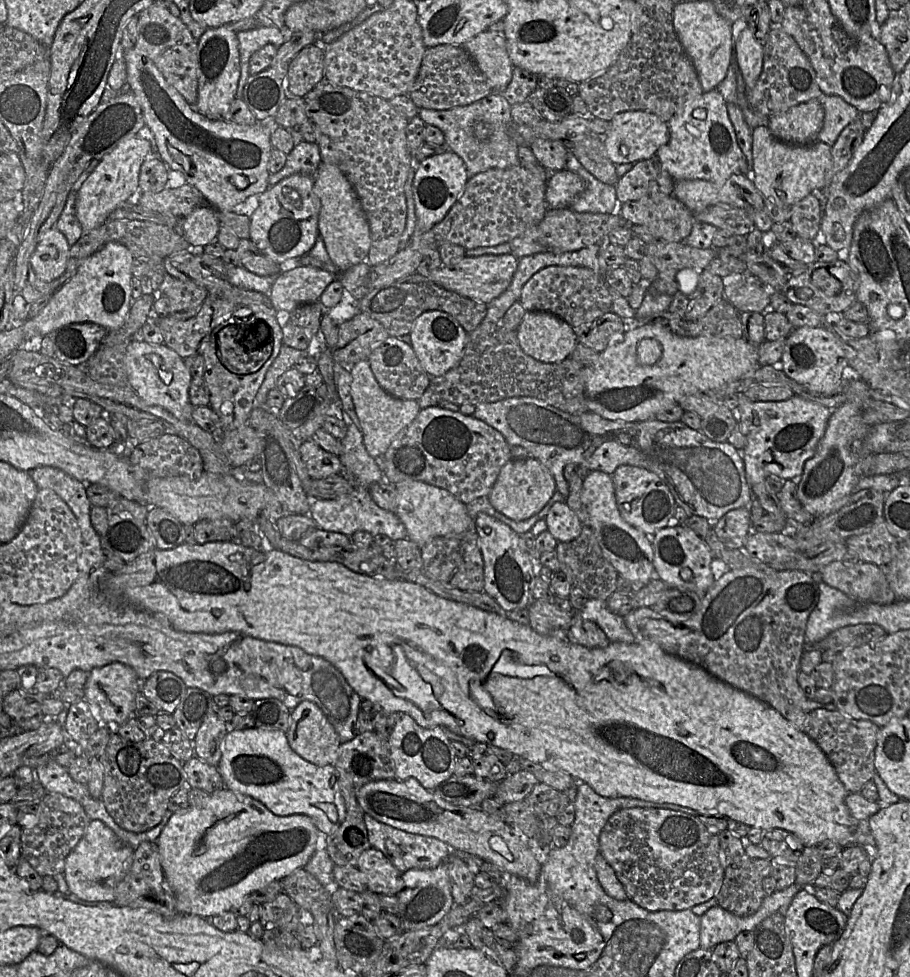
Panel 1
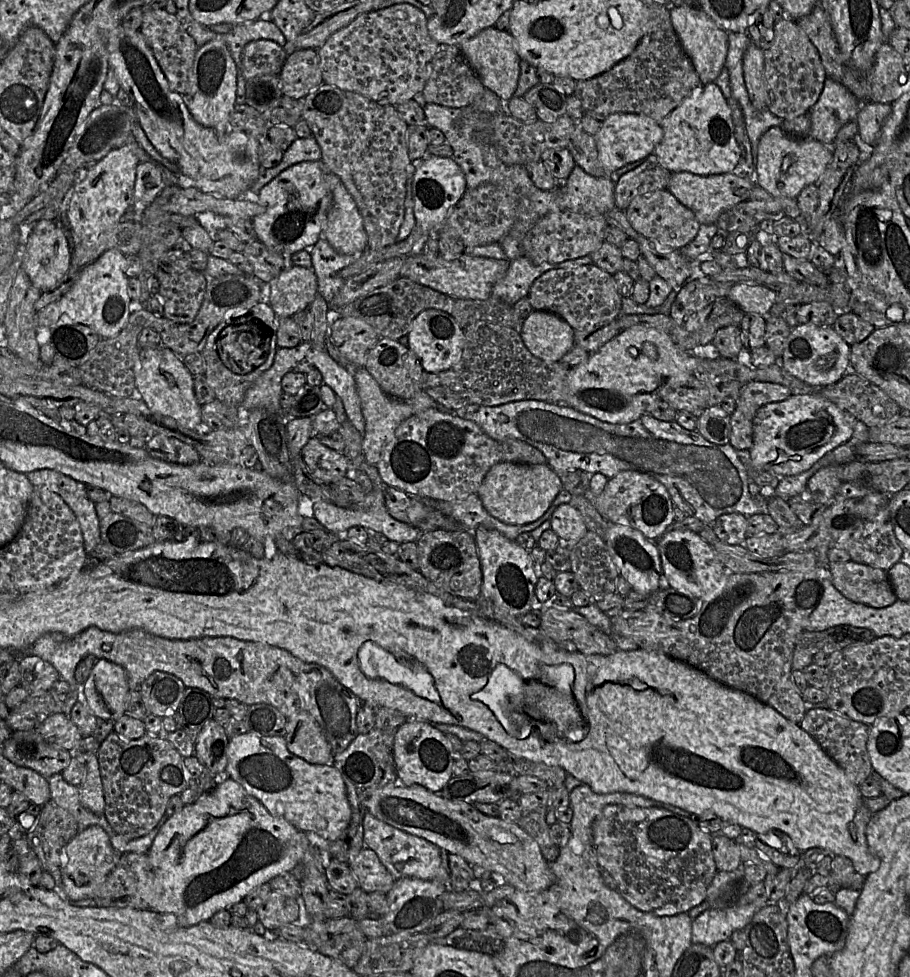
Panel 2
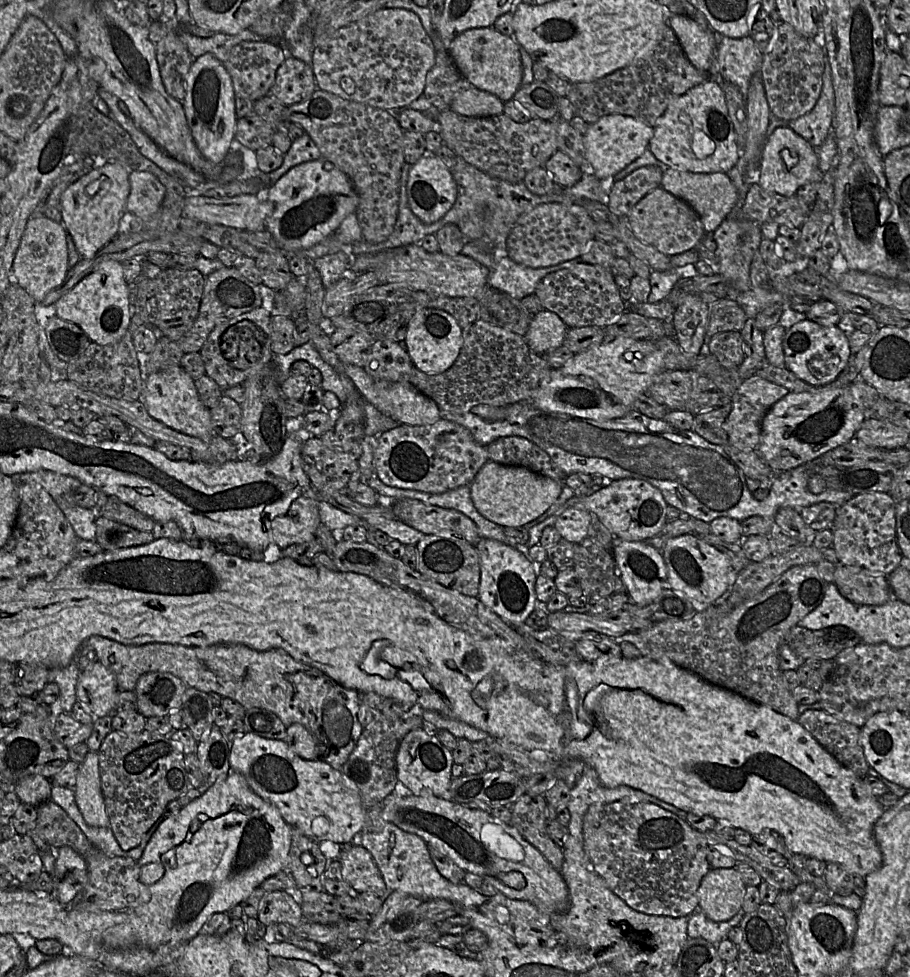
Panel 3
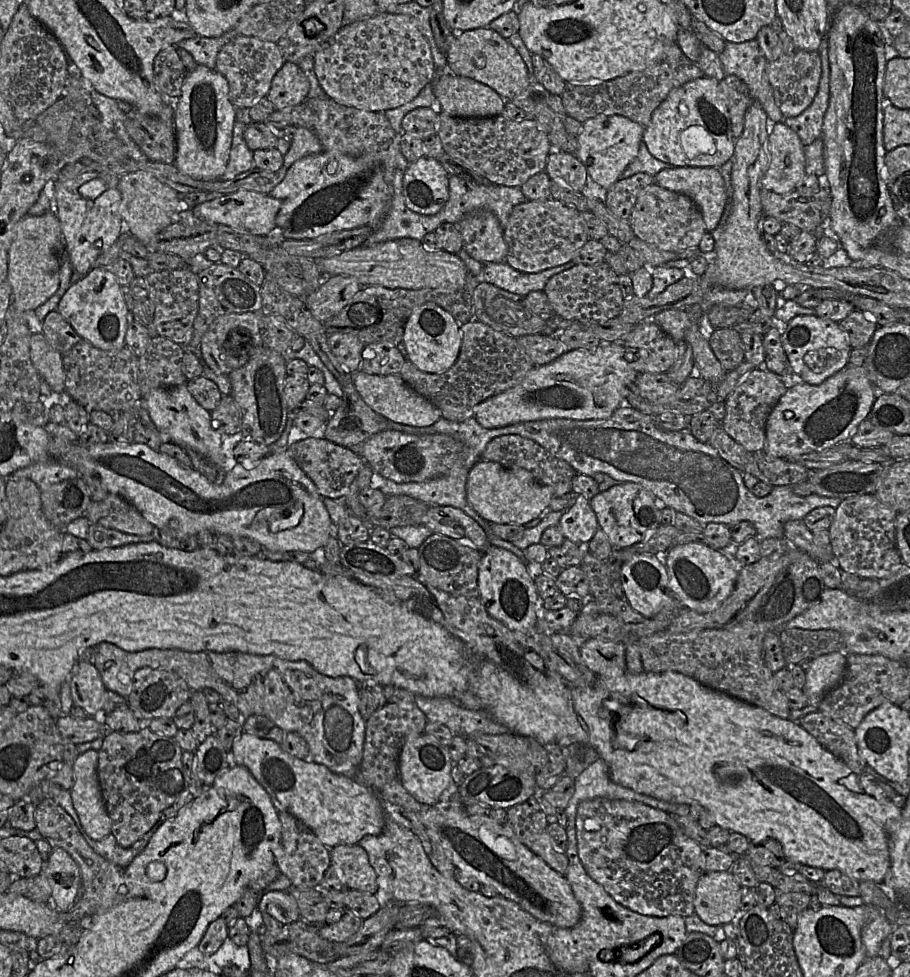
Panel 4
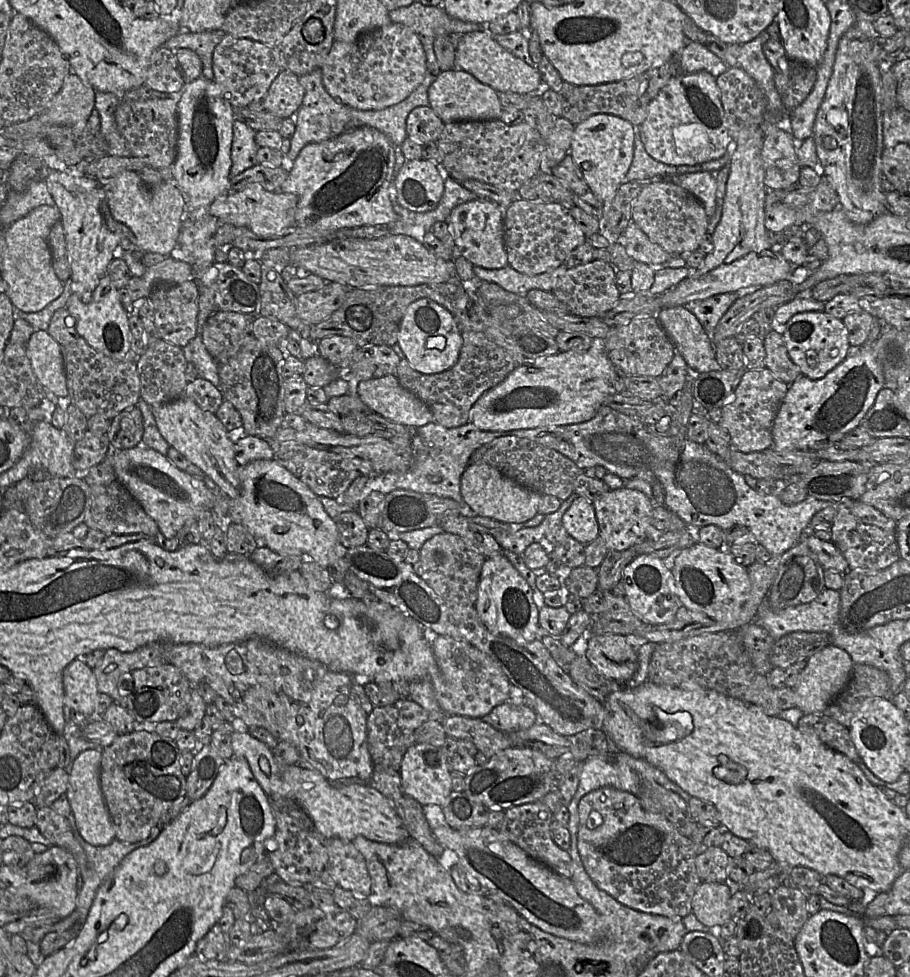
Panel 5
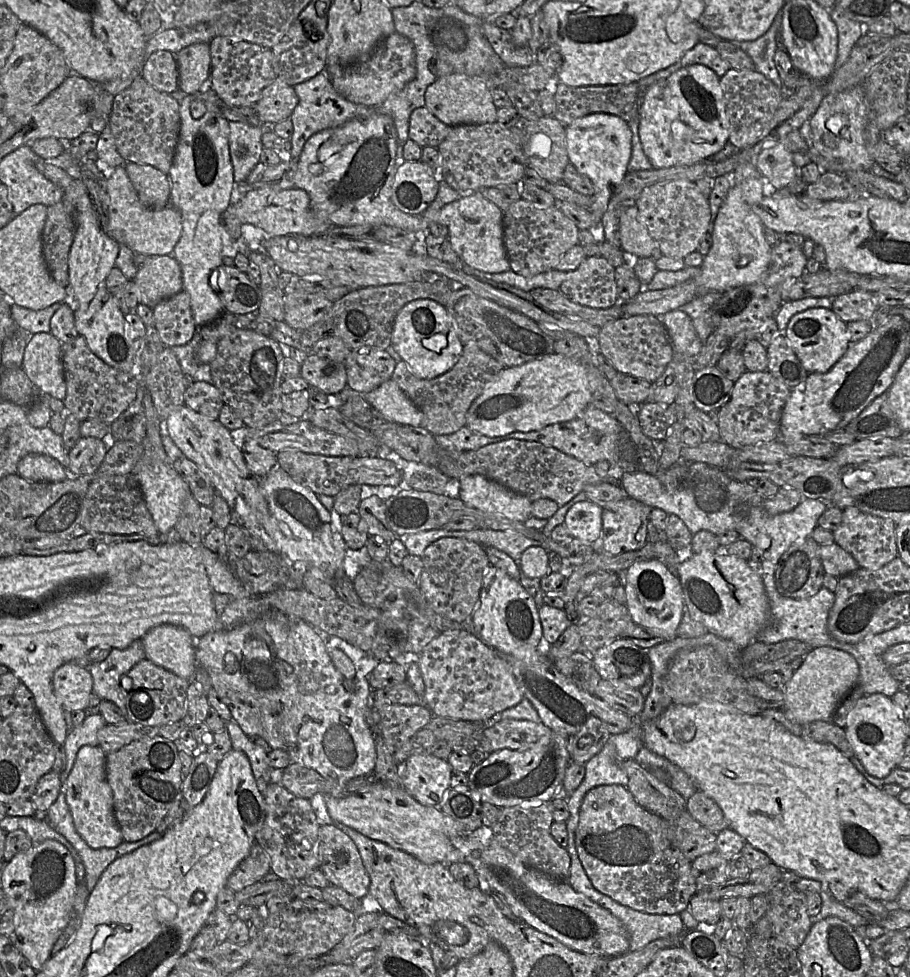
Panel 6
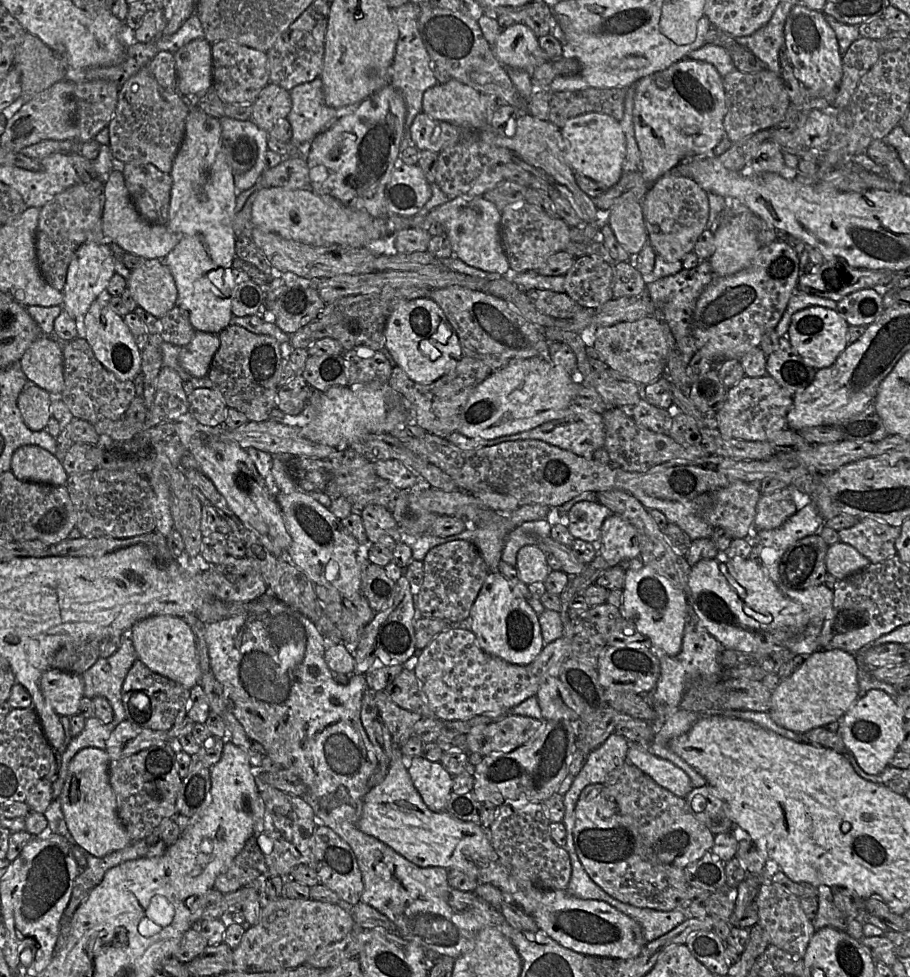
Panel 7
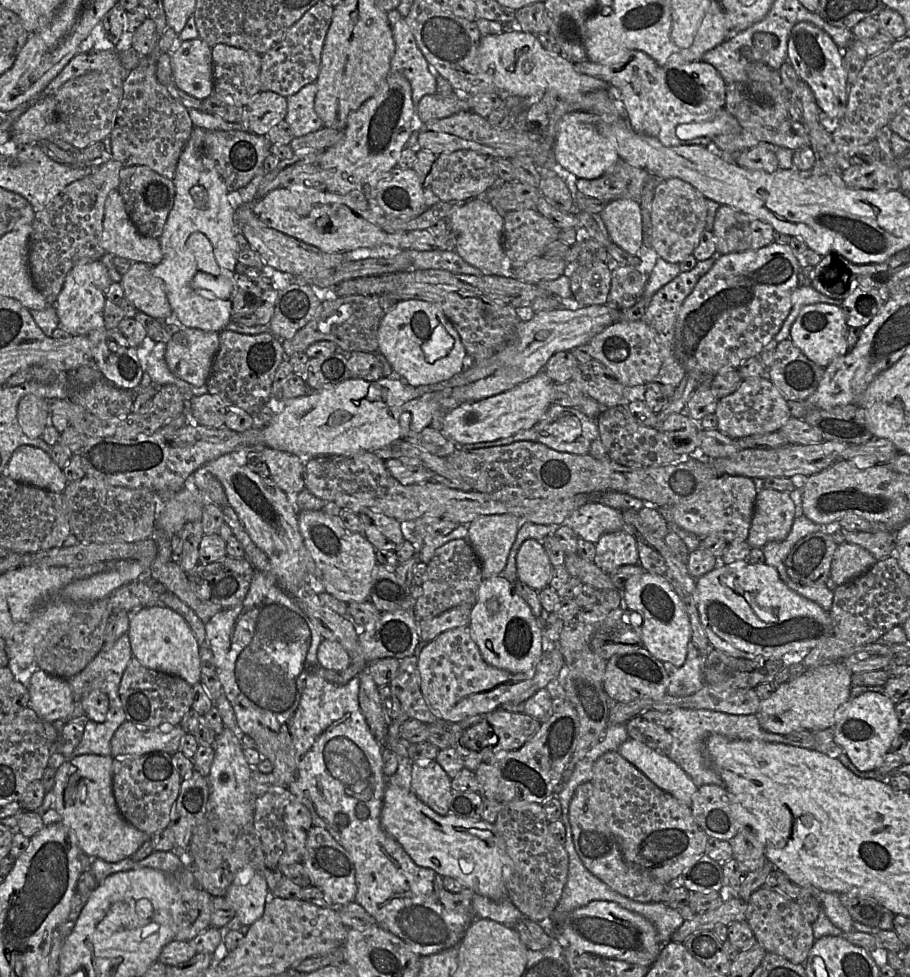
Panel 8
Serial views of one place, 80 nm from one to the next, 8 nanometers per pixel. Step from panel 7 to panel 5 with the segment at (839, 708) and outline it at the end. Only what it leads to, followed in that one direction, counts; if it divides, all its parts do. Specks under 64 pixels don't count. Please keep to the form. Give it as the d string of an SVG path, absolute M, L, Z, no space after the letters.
M832 644L810 656L801 672L795 691L796 708L807 714L823 714L850 681L854 662L843 649Z

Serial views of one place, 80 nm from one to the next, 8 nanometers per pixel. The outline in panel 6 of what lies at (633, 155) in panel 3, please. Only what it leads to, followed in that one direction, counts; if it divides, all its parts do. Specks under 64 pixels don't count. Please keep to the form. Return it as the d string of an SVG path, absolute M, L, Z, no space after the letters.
M591 113L575 119L566 126L568 158L578 172L587 176L594 185L595 193L588 209L594 218L594 226L600 224L614 190L628 172L632 153L632 131L626 121L609 113Z

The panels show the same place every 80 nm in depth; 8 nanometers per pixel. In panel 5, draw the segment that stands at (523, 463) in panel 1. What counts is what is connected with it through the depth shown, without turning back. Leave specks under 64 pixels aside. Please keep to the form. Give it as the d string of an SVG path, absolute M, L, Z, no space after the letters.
M469 464L461 478L464 502L478 515L510 524L524 523L538 514L542 495L506 477L498 469L485 464Z

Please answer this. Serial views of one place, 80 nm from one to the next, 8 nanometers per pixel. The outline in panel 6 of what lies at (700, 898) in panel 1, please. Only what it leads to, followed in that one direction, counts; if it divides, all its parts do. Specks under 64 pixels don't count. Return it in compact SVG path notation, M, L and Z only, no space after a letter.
M600 785L583 798L575 835L576 849L592 885L622 905L650 914L679 914L687 909L698 886L692 873L692 861L668 839L668 821L647 811L622 785Z

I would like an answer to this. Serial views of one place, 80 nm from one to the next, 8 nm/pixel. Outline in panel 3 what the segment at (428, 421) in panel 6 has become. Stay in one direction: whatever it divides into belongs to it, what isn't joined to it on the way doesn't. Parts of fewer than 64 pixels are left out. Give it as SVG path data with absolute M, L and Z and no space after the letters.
M479 319L462 329L463 345L455 363L445 372L428 375L412 365L408 382L430 397L441 410L464 414L474 406L508 406L529 402L552 368L533 352L524 337Z

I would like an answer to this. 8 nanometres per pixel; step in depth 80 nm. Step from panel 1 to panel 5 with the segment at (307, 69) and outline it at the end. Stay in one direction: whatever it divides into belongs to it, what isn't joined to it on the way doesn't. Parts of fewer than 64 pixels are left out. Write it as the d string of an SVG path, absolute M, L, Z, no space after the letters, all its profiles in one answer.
M282 69L262 99L265 111L282 119L293 118L305 96L300 77Z

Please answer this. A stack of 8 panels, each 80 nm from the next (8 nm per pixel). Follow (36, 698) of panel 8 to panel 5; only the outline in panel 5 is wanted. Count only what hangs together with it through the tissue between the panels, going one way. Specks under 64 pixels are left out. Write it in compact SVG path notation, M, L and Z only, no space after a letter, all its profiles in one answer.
M81 658L67 665L63 671L64 704L81 711L86 717L95 713L99 690L96 676Z

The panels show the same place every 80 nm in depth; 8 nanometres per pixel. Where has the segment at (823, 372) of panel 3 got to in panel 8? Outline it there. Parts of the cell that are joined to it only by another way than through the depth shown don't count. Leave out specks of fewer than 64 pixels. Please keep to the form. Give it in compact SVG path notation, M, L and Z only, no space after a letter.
M814 303L800 310L791 326L789 339L808 359L825 368L836 357L848 352L848 328L846 316L841 307L827 303Z

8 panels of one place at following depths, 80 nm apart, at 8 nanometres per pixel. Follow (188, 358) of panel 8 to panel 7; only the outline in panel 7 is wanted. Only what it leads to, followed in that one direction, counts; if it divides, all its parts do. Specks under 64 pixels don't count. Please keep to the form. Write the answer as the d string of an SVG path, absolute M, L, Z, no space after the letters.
M196 330L191 342L181 349L180 365L194 377L208 376L212 360L219 346L218 334Z

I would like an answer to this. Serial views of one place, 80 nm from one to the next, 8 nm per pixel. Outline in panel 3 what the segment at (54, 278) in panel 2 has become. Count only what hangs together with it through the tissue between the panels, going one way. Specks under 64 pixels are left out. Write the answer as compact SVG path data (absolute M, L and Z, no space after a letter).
M33 216L27 221L13 261L12 280L24 288L37 303L66 280L69 271L66 237L63 224L48 217Z

